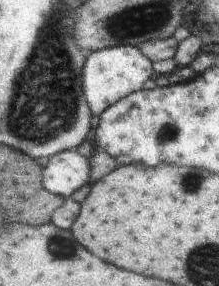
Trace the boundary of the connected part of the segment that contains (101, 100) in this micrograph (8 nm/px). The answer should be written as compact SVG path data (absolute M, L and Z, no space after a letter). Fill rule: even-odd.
M120 45L112 48L103 48L90 53L86 56L86 62L82 69L82 88L92 115L100 116L101 113L116 101L143 89L143 83L151 79L153 72L154 67L152 66L152 61L147 59L137 46Z

